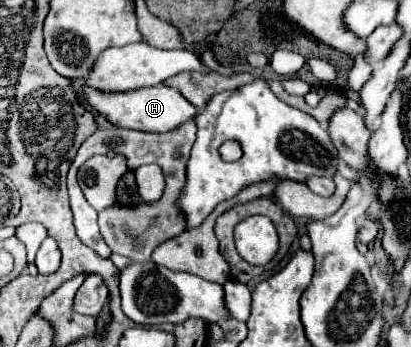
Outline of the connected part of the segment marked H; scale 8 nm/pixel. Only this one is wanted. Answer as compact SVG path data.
M165 84L129 90L129 92L103 92L103 90L95 90L91 86L83 86L83 96L89 102L89 106L93 106L95 112L103 114L113 126L143 130L143 132L167 132L167 130L177 128L179 124L191 120L197 114L197 108L191 106L181 96L179 90L169 88Z

